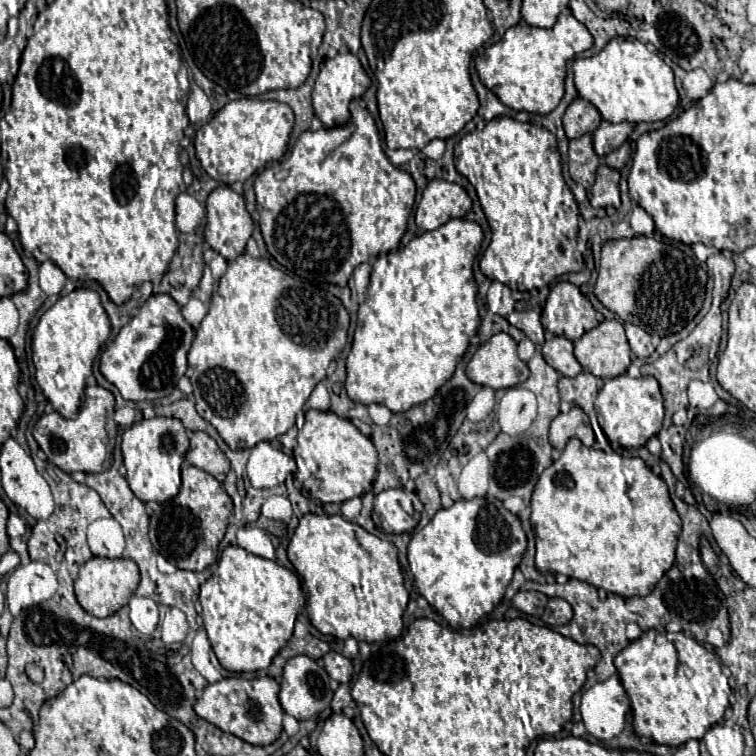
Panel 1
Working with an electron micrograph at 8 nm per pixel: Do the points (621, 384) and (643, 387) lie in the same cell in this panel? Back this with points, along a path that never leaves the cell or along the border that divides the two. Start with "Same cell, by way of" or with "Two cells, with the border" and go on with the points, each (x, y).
Same cell, by way of (633, 391)

